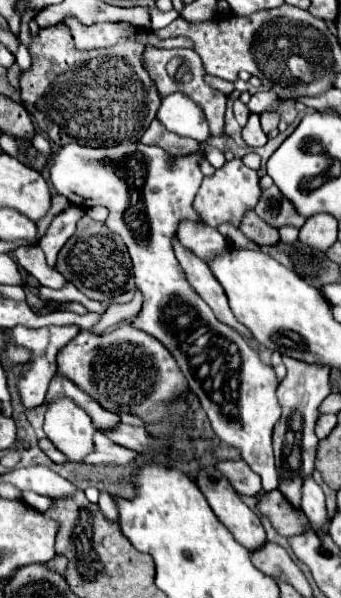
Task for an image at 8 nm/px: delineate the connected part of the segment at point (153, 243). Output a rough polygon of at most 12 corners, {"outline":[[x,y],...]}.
{"outline":[[144,143],[24,157],[104,205],[144,305],[214,433],[278,489],[276,375],[172,251],[198,159]]}

